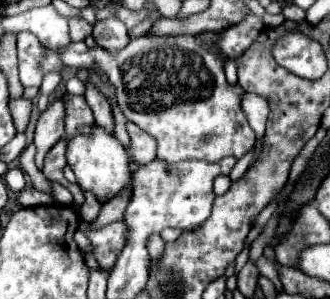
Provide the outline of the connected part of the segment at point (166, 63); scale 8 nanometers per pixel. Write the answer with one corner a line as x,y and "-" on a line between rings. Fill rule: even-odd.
198,33
198,35
172,35
172,37
138,37
132,39
124,49
116,53
108,53
102,47
88,49
84,41
70,43
64,53
60,53
62,61
70,69
78,69
78,65
98,63
110,77
116,87
116,99
128,121
136,123
140,129
150,133
158,141
158,159
172,165
186,159
217,163
225,157
232,156
240,159
246,151
252,149
256,133
252,131
244,111
242,97
244,89
240,85
230,85
224,77
224,61
226,55
218,47
218,33
-
204,43
214,45
218,53
208,51

